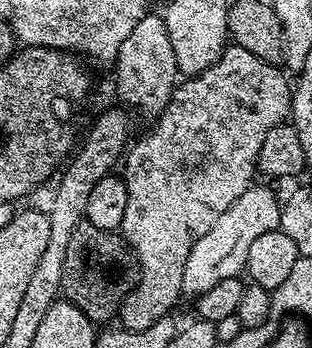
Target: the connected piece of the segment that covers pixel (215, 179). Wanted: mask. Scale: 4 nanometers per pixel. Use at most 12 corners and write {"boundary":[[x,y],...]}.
{"boundary":[[236,45],[178,82],[123,159],[119,231],[145,330],[191,245],[254,186],[291,115],[277,63]]}

